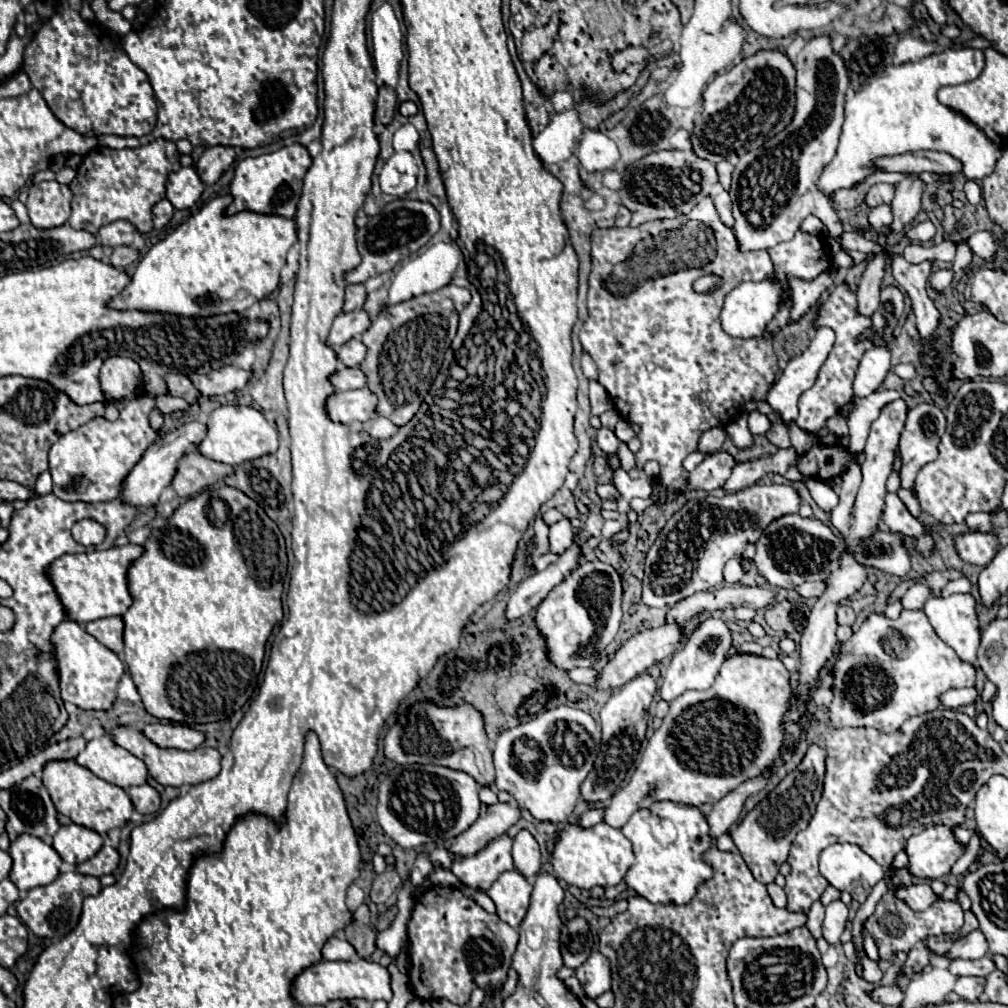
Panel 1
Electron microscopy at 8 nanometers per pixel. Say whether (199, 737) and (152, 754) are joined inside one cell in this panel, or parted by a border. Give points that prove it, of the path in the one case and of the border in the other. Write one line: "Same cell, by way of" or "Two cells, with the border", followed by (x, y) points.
Two cells, with the border (141, 730), (145, 733), (145, 736), (149, 737), (149, 740), (152, 740), (161, 748), (194, 750), (203, 745)

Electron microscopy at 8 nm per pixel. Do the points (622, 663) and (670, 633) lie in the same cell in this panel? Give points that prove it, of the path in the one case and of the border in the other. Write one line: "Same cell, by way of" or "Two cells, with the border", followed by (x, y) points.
Same cell, by way of (644, 645)

